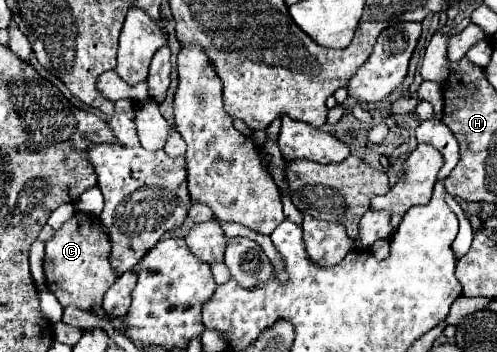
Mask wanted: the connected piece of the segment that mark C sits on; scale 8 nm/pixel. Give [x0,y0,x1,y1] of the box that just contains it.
[44,213,116,309]

